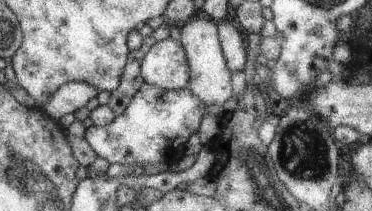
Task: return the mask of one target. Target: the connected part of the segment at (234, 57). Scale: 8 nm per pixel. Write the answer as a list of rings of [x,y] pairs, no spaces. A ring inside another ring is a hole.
[[[223,19],[217,23],[216,28],[221,53],[223,54],[223,58],[225,58],[227,69],[231,73],[243,71],[246,54],[241,34]]]

